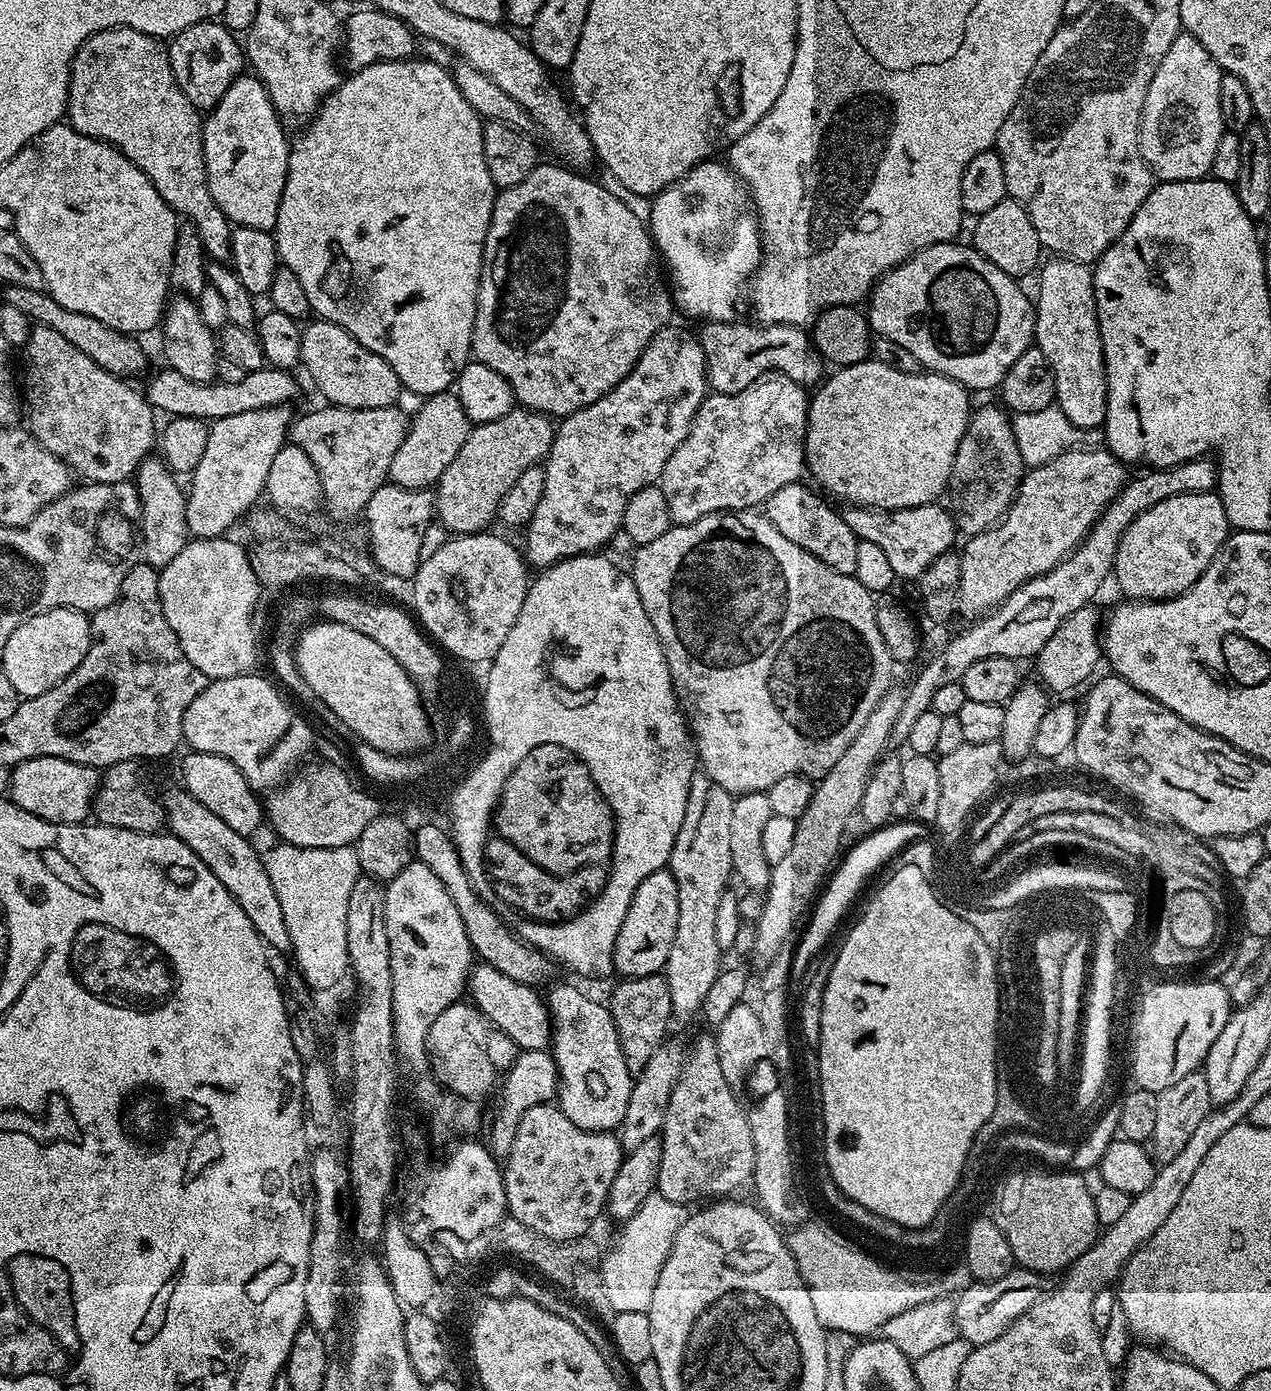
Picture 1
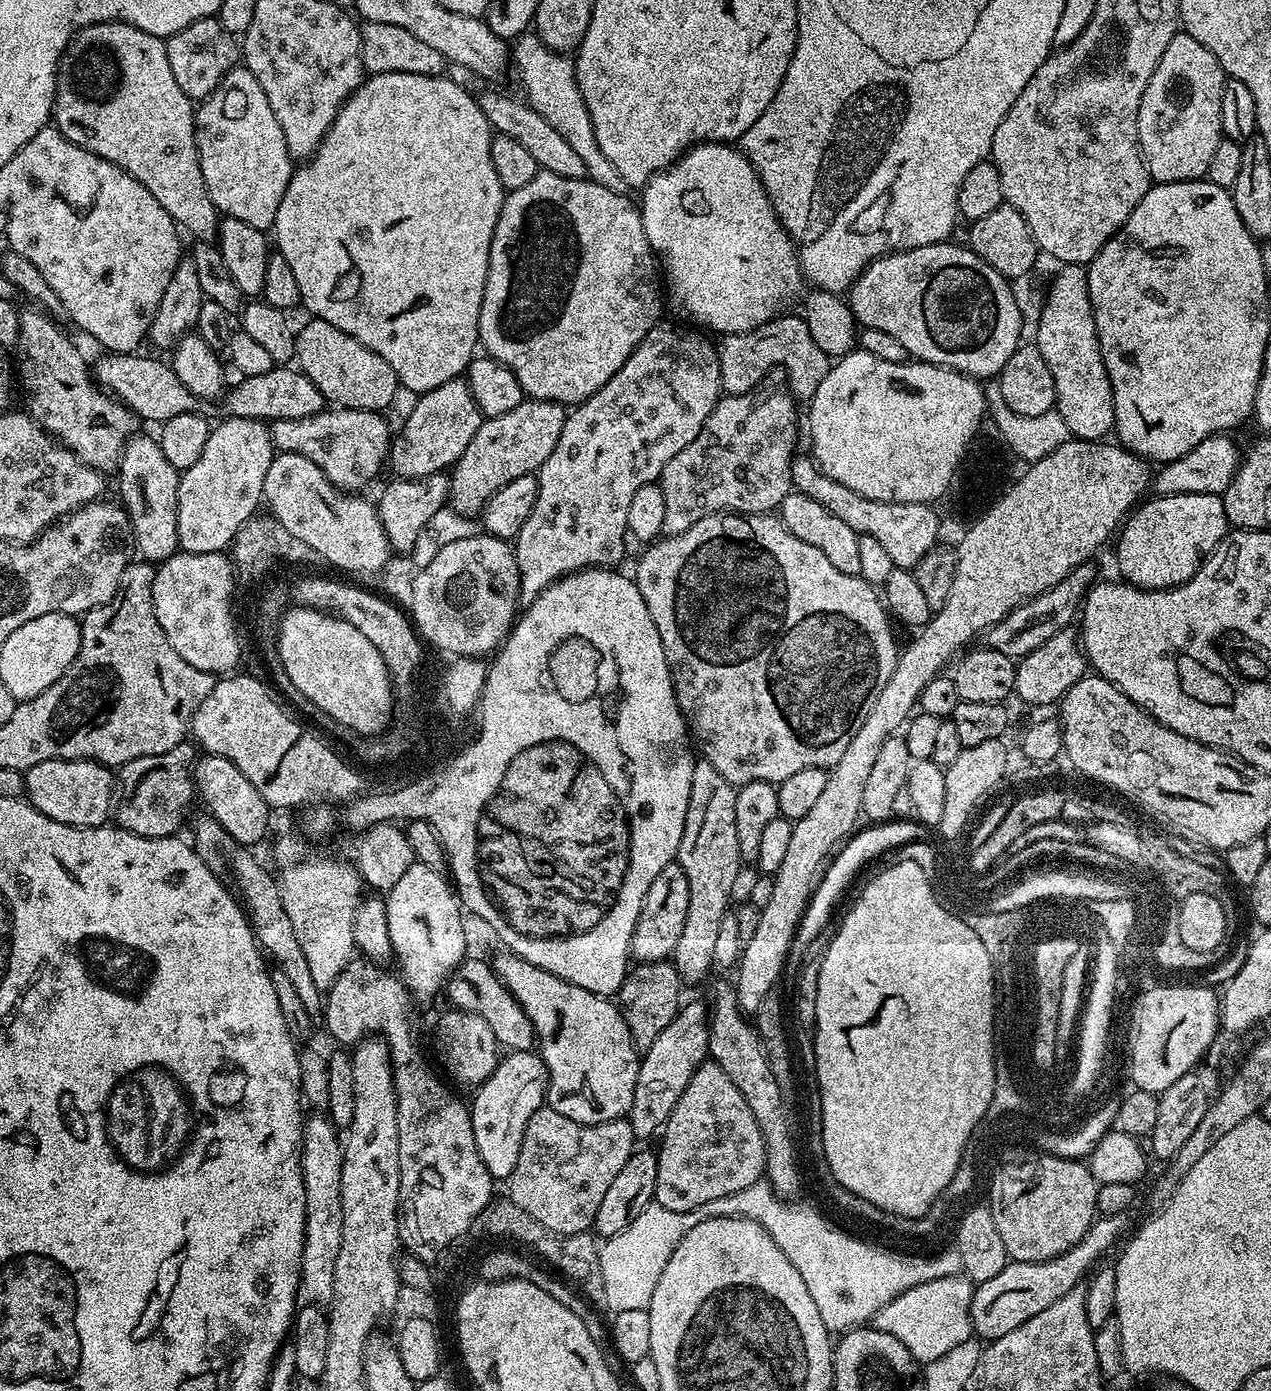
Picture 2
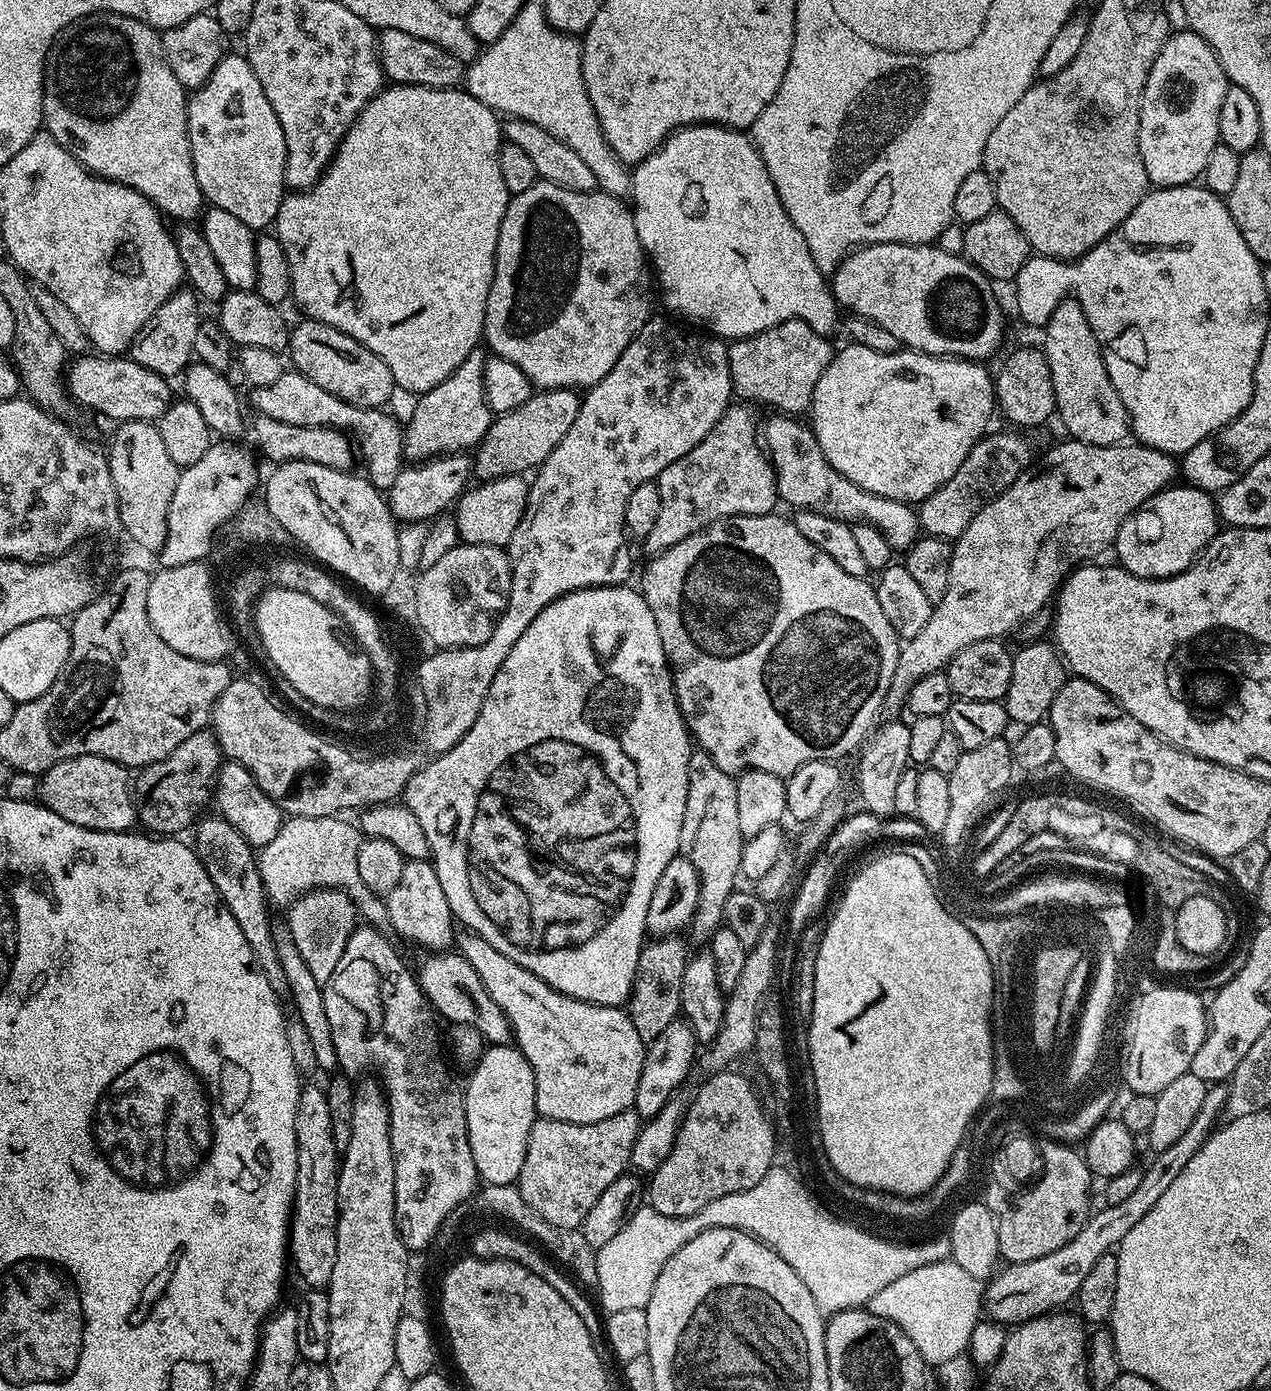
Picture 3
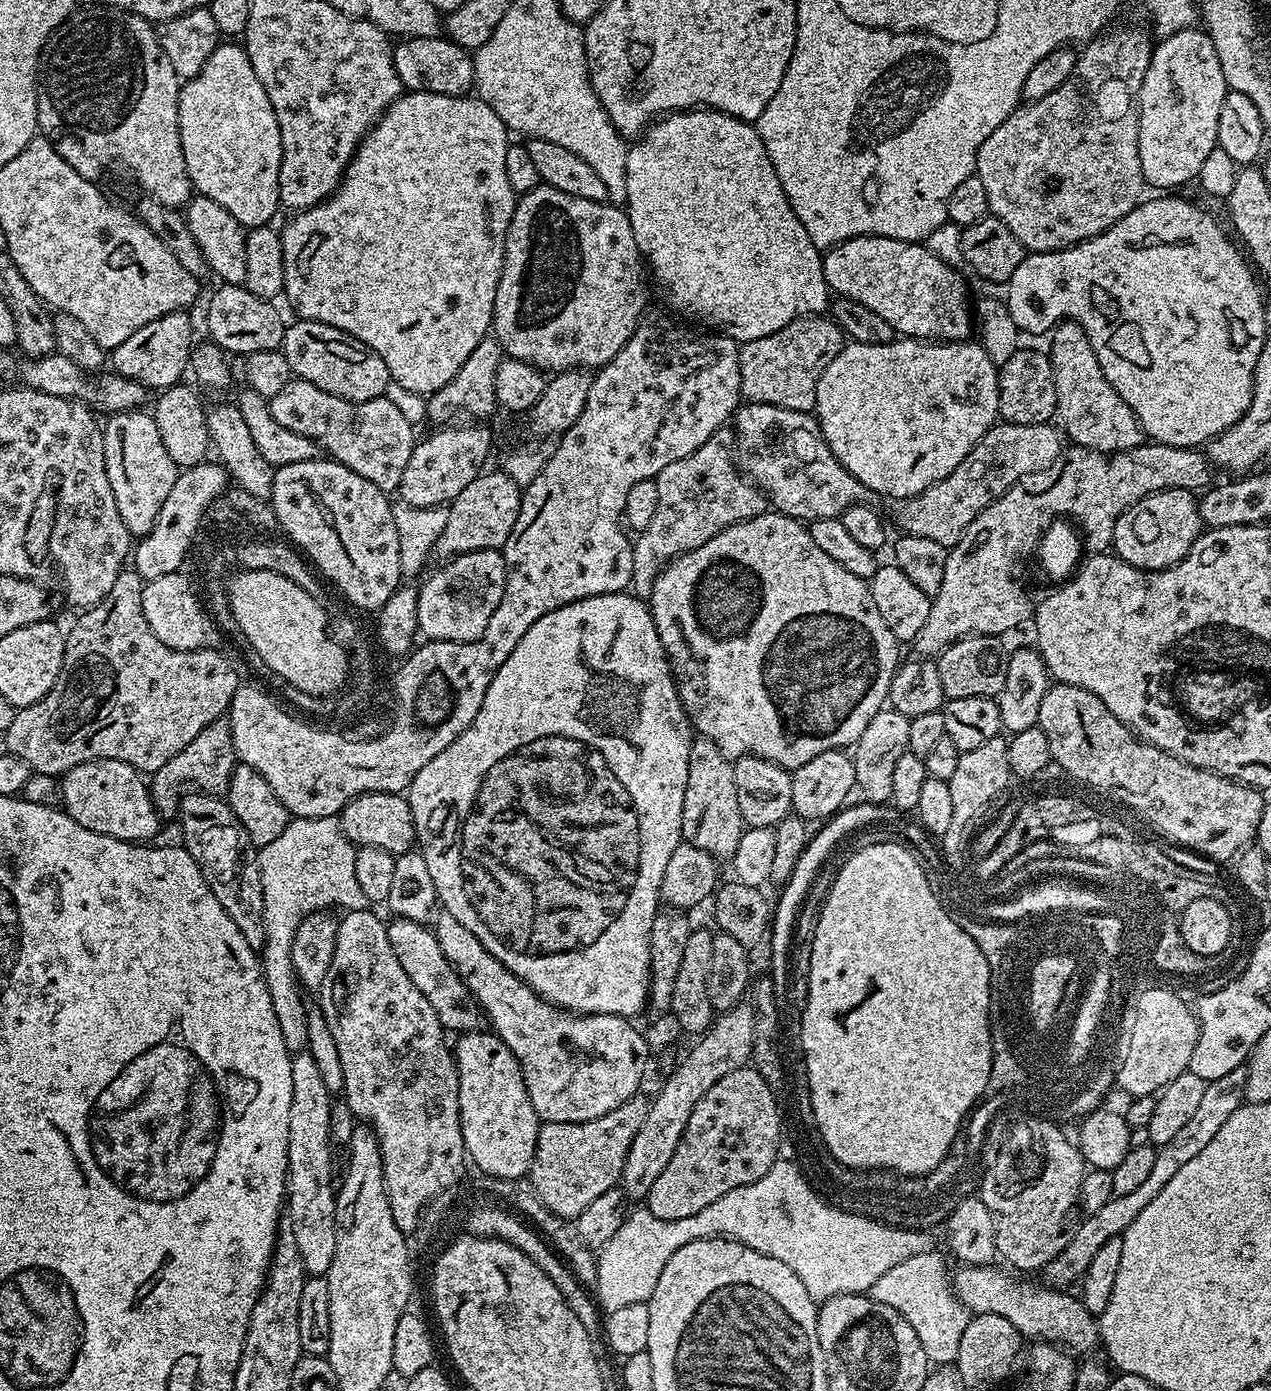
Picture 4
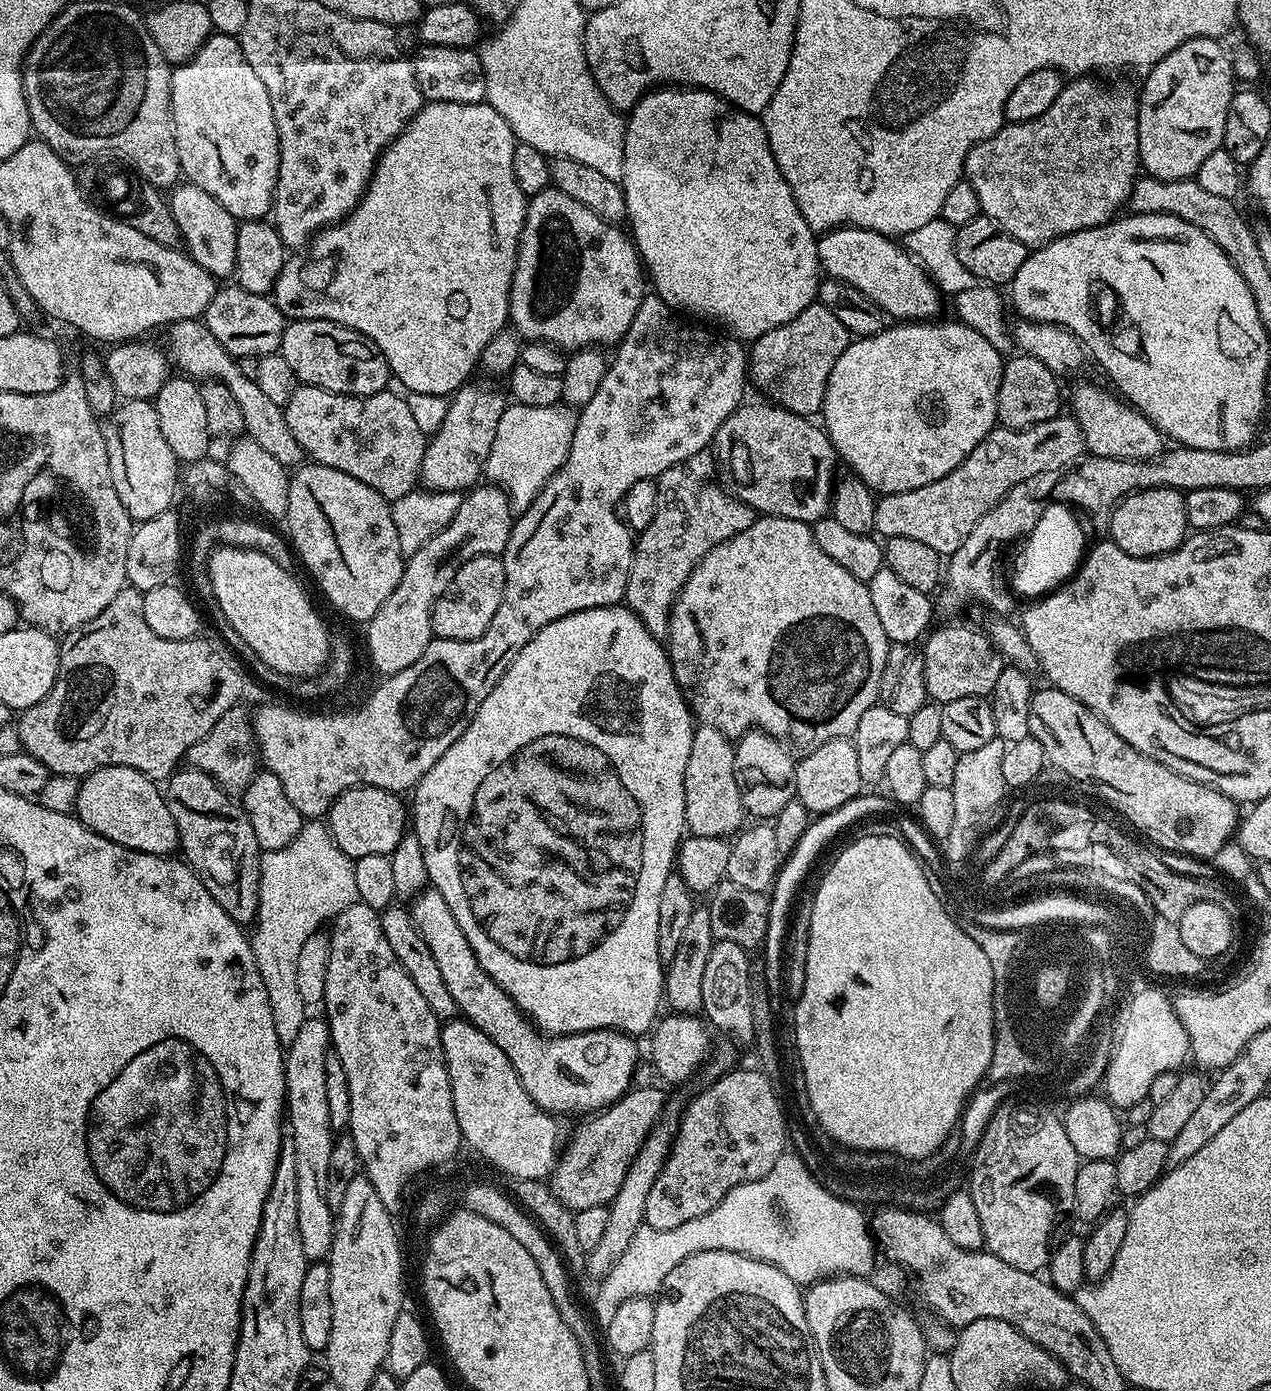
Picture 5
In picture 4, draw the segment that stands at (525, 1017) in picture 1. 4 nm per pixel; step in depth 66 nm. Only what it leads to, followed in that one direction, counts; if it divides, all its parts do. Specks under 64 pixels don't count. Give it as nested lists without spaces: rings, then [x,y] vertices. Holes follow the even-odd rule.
[[[392,918],[387,921],[390,950],[398,957],[402,970],[406,970],[406,978],[418,986],[418,991],[434,1006],[434,1014],[438,1014],[438,1022],[449,1033],[463,1034],[483,1029],[486,1017],[480,1011],[480,1004],[473,1000],[472,992],[464,984],[463,978],[454,970],[454,966],[442,954],[442,946],[438,946],[438,938],[431,927],[419,920],[402,920]]]

